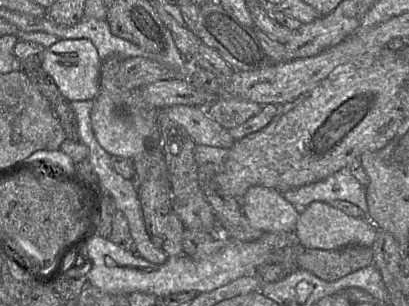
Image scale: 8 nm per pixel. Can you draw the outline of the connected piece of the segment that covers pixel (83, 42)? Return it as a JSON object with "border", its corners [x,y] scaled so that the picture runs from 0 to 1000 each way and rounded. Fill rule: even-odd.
{"border":[[[215,127],[144,131],[112,157],[100,216],[169,330],[227,327],[244,304],[247,193]]]}

